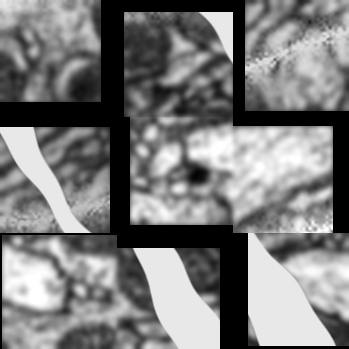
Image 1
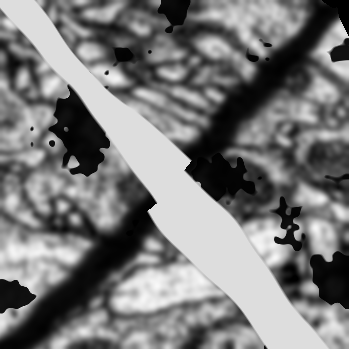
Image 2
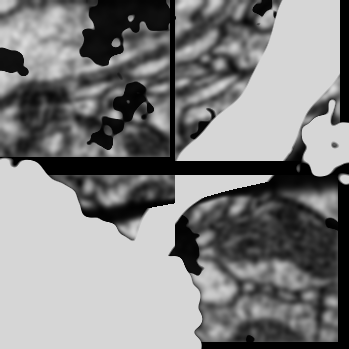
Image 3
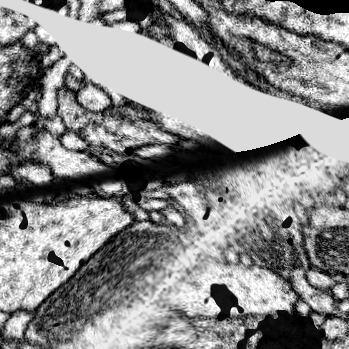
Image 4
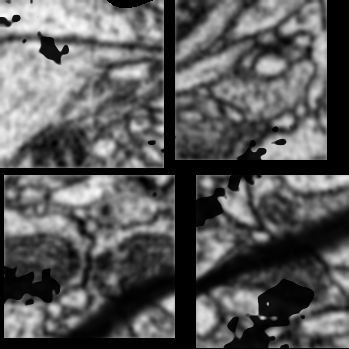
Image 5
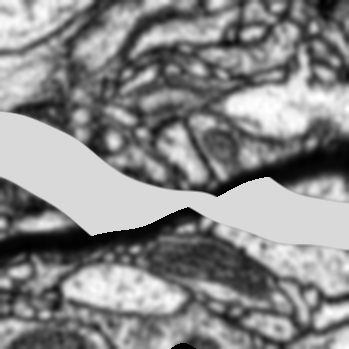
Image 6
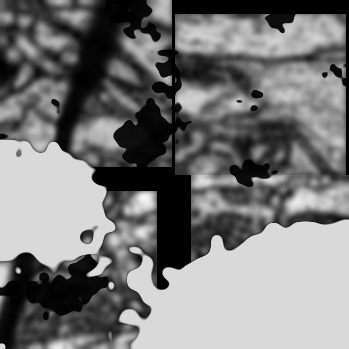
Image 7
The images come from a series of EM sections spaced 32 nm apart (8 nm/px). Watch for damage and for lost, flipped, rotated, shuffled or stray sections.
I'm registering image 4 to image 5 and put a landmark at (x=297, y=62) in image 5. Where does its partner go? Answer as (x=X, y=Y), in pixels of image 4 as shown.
(x=75, y=92)

